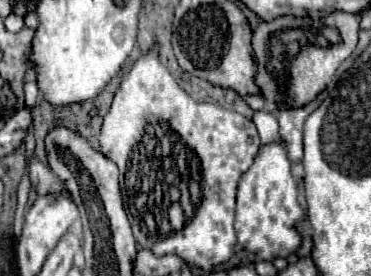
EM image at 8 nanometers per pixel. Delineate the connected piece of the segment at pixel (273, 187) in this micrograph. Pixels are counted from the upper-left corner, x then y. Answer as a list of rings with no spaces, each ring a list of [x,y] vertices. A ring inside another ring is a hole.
[[[274,142],[274,144],[262,146],[260,152],[256,154],[254,164],[250,166],[250,170],[242,176],[242,180],[238,184],[238,198],[236,198],[236,236],[238,236],[238,242],[248,252],[254,252],[260,260],[274,260],[278,256],[286,258],[288,254],[292,254],[300,246],[300,234],[296,232],[296,224],[302,220],[302,216],[304,216],[304,208],[298,202],[296,182],[290,172],[290,160],[286,156],[284,144]]]

